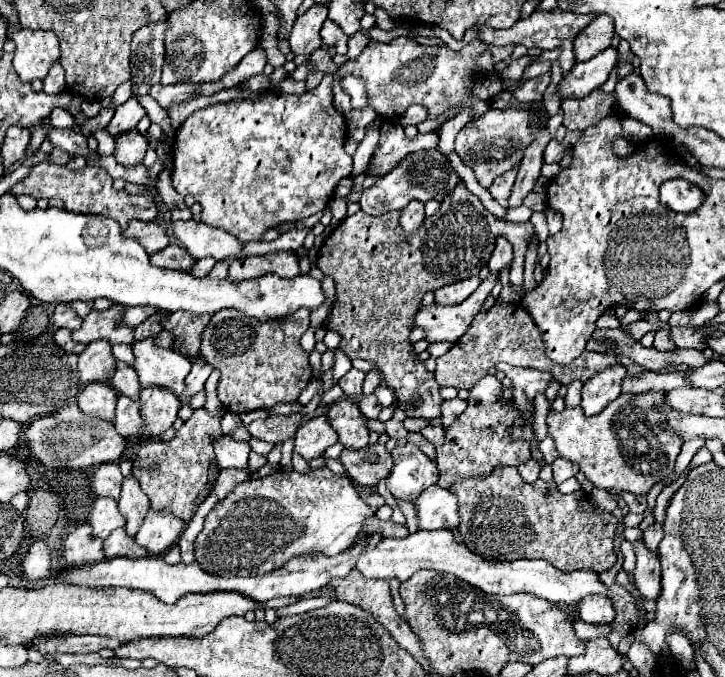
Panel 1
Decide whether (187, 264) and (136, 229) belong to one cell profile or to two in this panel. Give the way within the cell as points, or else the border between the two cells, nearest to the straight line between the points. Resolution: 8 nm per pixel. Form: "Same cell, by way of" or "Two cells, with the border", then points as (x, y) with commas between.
Two cells, with the border (150, 255), (156, 254), (157, 252), (161, 252), (161, 250), (164, 250), (167, 246), (169, 246), (169, 244), (172, 241)

